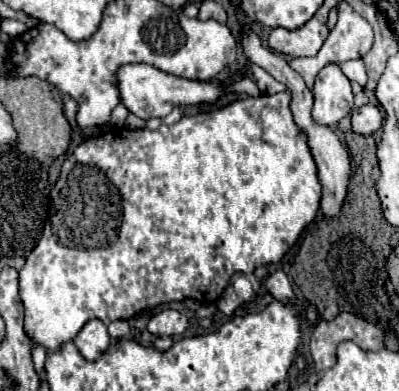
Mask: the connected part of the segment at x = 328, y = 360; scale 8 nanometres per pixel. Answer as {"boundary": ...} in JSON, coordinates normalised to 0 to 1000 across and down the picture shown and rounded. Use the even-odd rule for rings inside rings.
{"boundary":[[[870,798],[850,803],[830,824],[805,818],[774,875],[774,900],[794,946],[820,946],[840,931],[840,895],[860,870],[885,870],[910,895],[950,895],[960,885],[960,849]]]}

